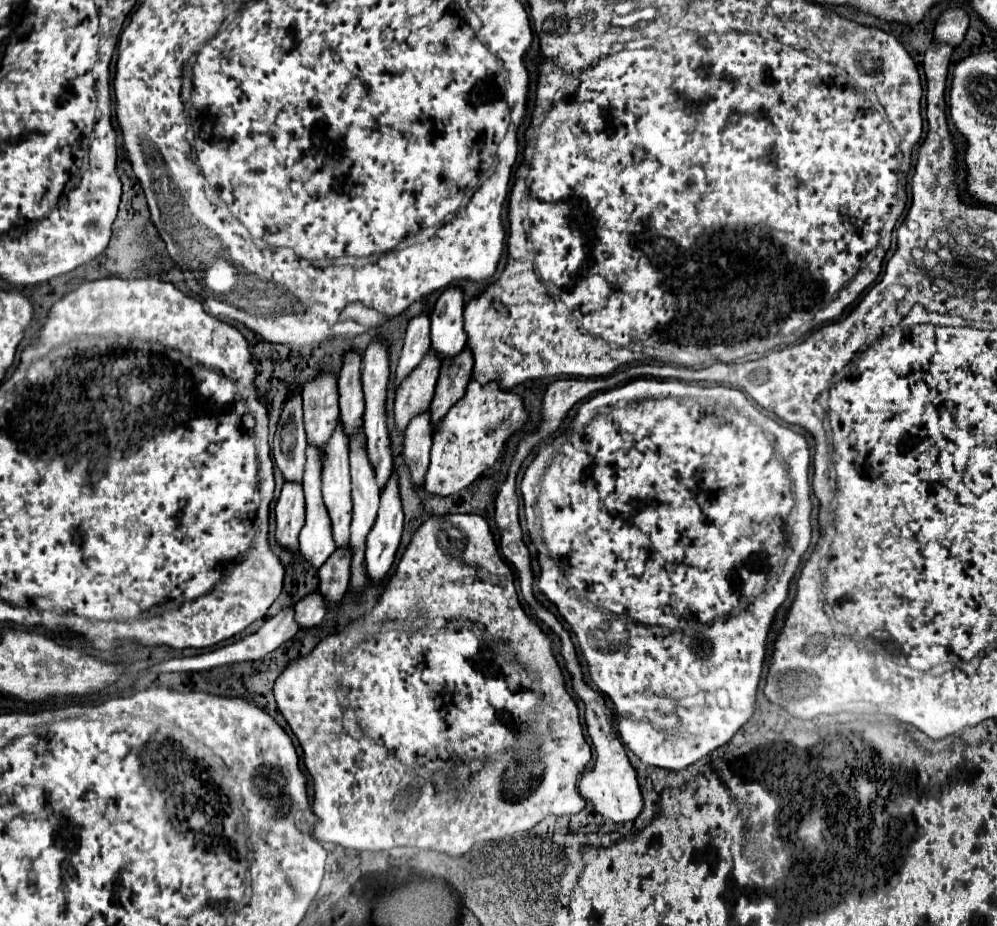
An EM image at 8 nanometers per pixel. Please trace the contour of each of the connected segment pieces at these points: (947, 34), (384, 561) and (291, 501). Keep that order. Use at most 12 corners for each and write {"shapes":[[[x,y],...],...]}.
{"shapes":[[[948,9],[936,23],[934,39],[956,47],[968,29],[964,9]],[[392,471],[366,539],[366,567],[380,583],[394,563],[404,513]],[[284,483],[276,503],[276,539],[296,551],[304,527],[302,483]]]}

